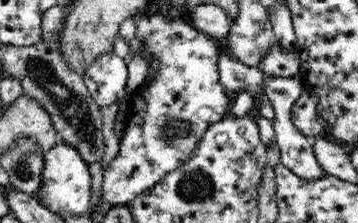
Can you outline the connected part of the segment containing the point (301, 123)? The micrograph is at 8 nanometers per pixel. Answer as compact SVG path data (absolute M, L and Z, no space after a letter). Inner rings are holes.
M305 90L292 106L292 121L296 129L312 139L323 136L328 129L322 116L318 115L318 97Z

